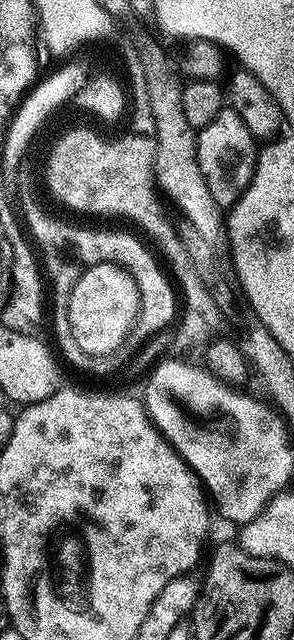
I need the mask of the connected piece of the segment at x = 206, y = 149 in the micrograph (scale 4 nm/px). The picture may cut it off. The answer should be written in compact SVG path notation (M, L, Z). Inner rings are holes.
M225 109L217 113L217 117L209 121L209 125L198 128L196 160L200 163L200 171L213 195L213 201L217 201L219 207L230 209L242 197L247 186L251 184L256 158L256 137L249 129L249 125L245 125L245 121L237 117L235 111Z

